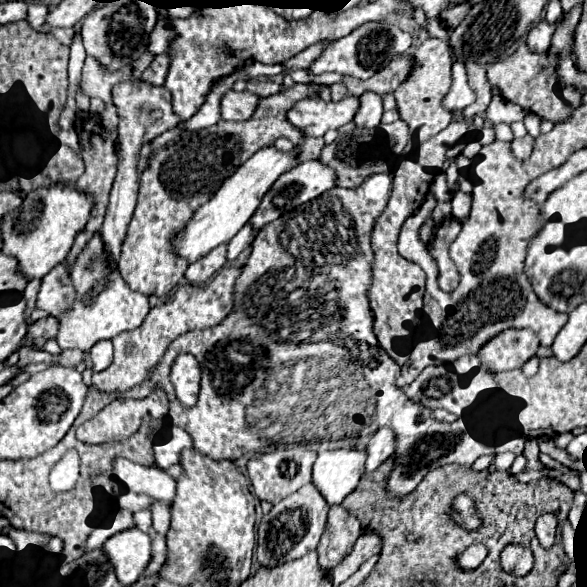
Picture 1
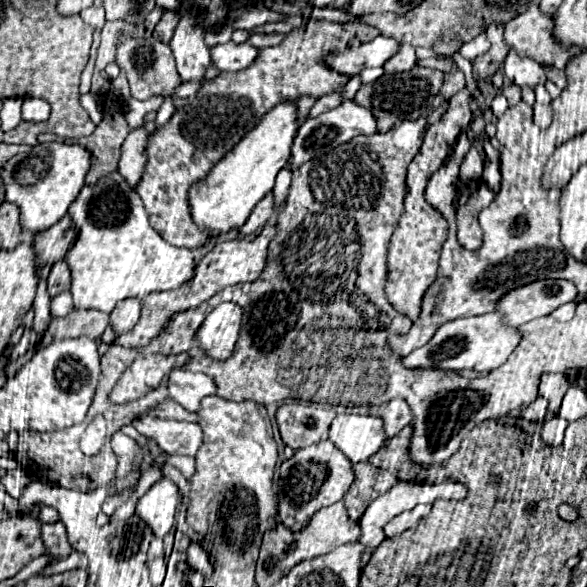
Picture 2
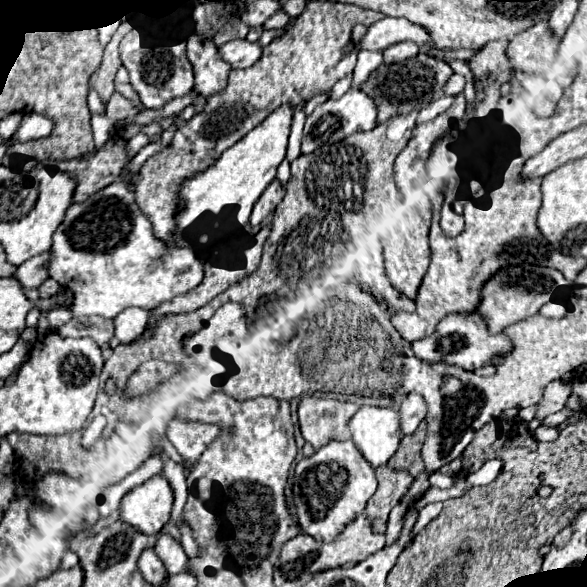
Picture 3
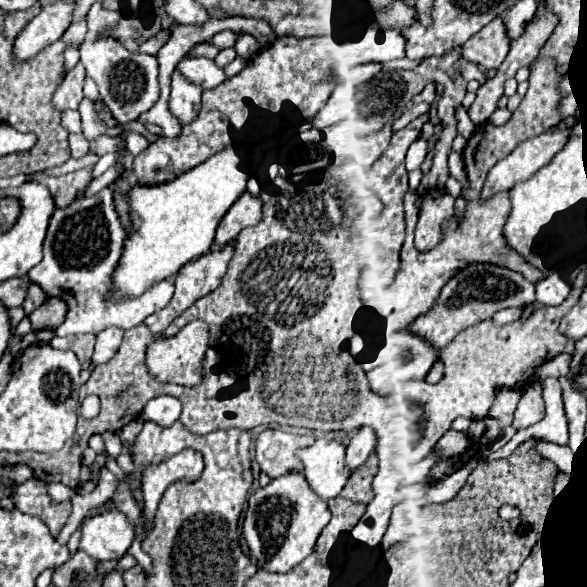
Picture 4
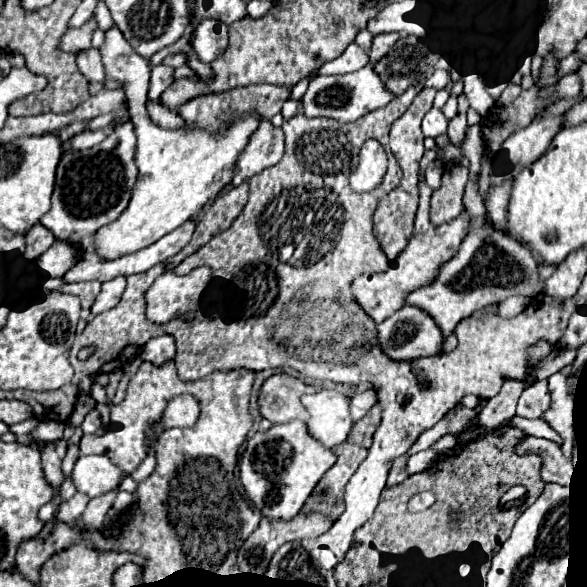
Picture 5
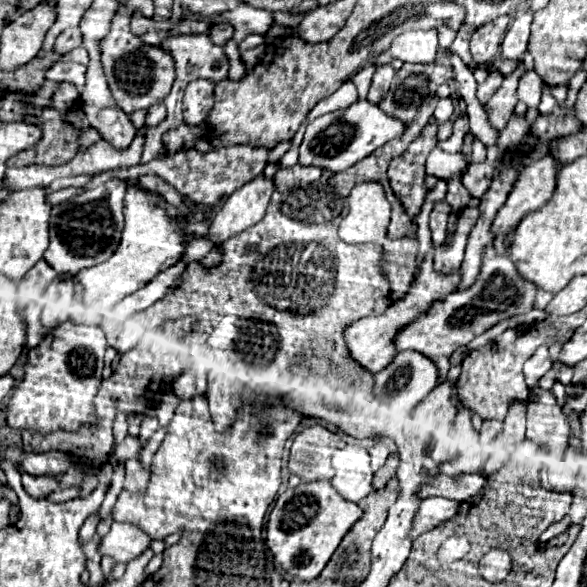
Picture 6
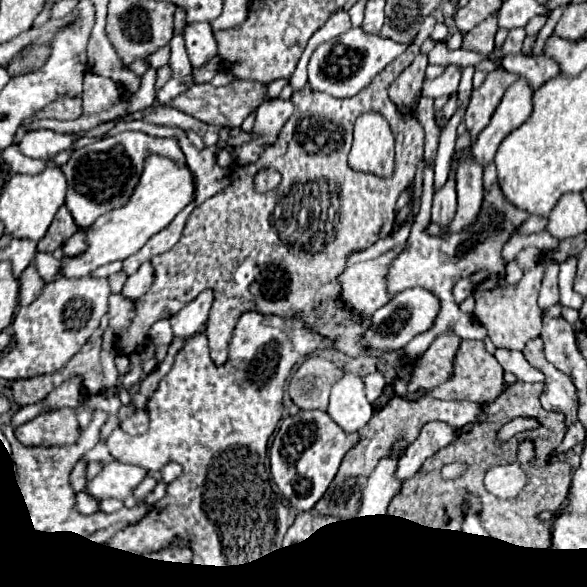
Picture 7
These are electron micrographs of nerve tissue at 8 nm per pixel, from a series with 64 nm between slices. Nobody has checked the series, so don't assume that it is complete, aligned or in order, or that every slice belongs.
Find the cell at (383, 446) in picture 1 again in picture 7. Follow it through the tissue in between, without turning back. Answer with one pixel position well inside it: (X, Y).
(375, 384)

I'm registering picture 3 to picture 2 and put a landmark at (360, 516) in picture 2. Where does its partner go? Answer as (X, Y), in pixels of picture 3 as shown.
(385, 524)

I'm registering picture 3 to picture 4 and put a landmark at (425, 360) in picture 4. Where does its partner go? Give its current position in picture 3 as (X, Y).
(471, 349)

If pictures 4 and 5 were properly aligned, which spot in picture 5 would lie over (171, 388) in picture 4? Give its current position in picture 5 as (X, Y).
(171, 333)

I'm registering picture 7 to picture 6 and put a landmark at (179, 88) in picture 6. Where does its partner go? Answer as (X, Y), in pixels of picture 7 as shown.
(181, 32)

